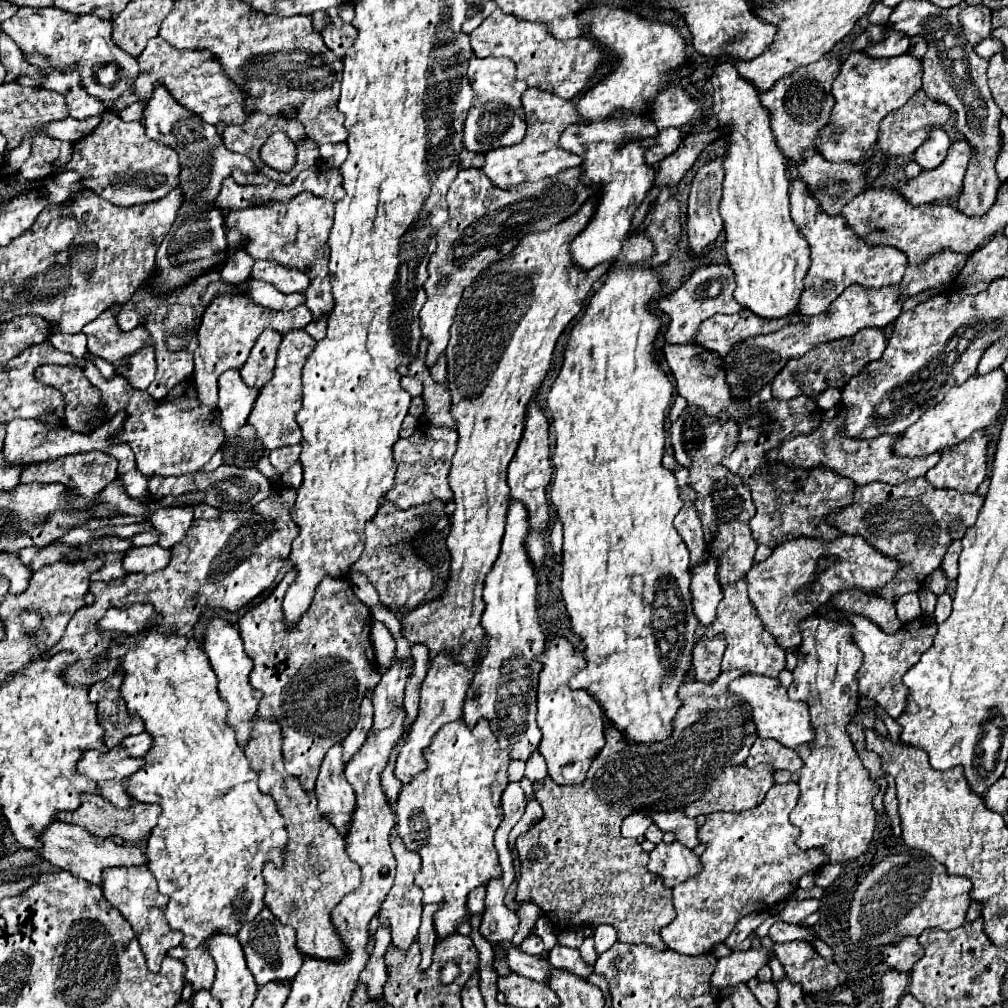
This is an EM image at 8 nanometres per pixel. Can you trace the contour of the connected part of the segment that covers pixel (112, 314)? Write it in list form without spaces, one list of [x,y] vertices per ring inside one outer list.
[[[110,306],[94,322],[90,322],[82,328],[82,332],[88,338],[88,350],[92,354],[108,360],[110,364],[124,360],[124,358],[132,356],[134,352],[138,352],[142,348],[144,340],[150,335],[144,326],[138,326],[138,328],[122,334],[116,324],[116,312],[118,312],[118,308]]]

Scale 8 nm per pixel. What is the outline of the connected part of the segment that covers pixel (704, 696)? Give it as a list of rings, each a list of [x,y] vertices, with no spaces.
[[[722,672],[712,684],[696,682],[692,680],[692,676],[686,676],[686,682],[678,690],[682,708],[674,718],[674,734],[660,744],[628,744],[624,736],[614,726],[610,726],[606,730],[606,746],[594,758],[588,770],[588,778],[582,786],[558,786],[556,782],[552,782],[552,778],[534,782],[534,796],[544,808],[544,818],[516,840],[522,864],[522,876],[516,896],[518,902],[534,902],[540,908],[542,916],[550,918],[556,928],[610,924],[616,928],[620,942],[644,942],[658,950],[666,948],[660,938],[660,928],[670,924],[676,916],[676,910],[672,906],[672,890],[664,888],[660,876],[646,870],[648,854],[636,839],[622,838],[620,824],[634,812],[676,808],[686,810],[686,806],[698,800],[708,782],[712,782],[726,766],[742,764],[748,758],[748,752],[758,738],[756,724],[752,722],[748,702],[740,702],[740,698],[728,692],[728,682],[744,674],[748,672]]]

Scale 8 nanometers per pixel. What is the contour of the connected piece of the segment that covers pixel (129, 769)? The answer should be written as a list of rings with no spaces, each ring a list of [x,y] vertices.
[[[120,744],[108,754],[88,750],[78,762],[78,770],[84,776],[96,780],[100,784],[102,798],[112,802],[116,808],[124,808],[128,802],[132,802],[132,796],[128,794],[122,780],[132,776],[140,766],[144,766],[144,758],[128,756]]]

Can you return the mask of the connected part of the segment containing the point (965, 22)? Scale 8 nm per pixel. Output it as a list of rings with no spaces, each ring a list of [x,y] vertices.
[[[966,6],[958,14],[962,30],[972,46],[982,42],[984,38],[990,36],[990,20],[992,14],[986,6]]]

